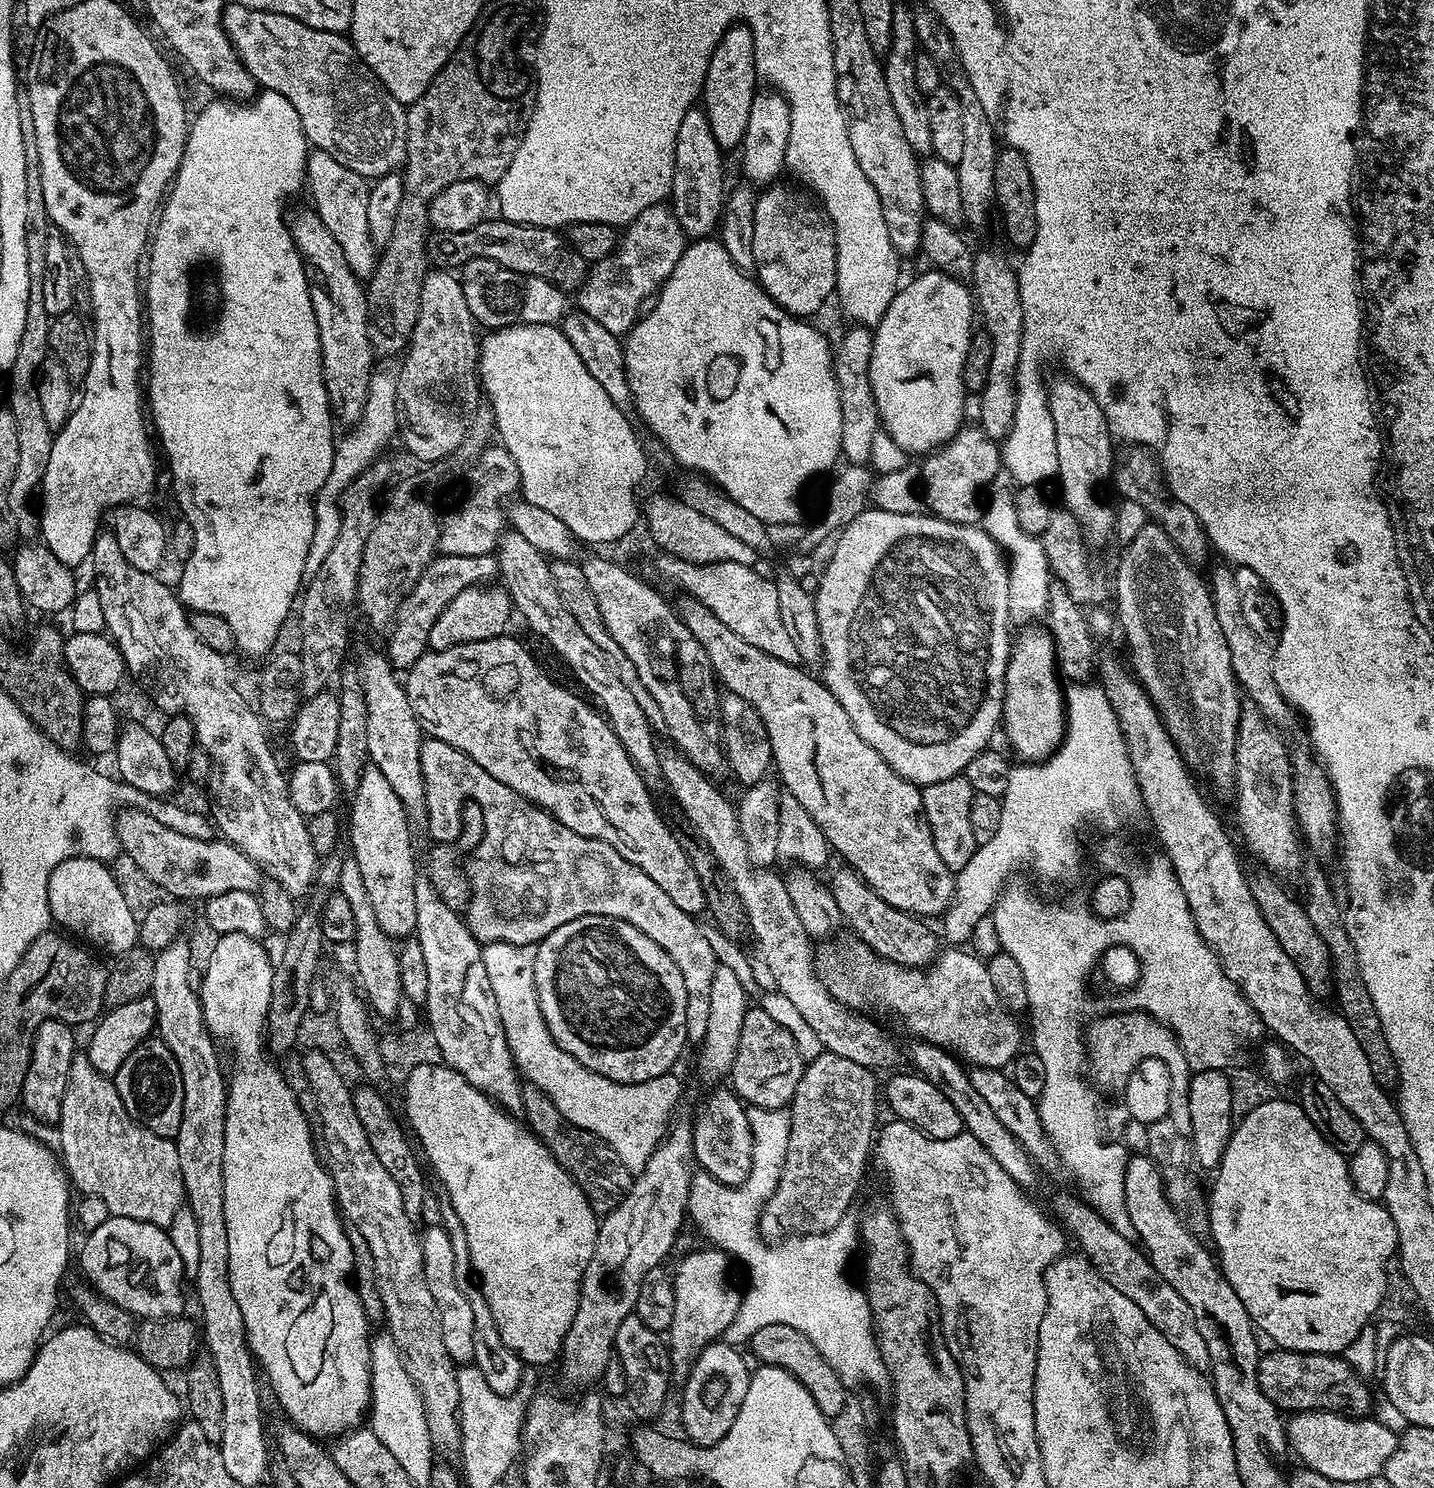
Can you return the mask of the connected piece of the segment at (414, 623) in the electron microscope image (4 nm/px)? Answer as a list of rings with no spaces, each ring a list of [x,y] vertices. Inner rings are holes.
[[[440,554],[431,560],[421,576],[407,589],[406,595],[400,601],[395,619],[390,624],[392,633],[388,636],[386,655],[392,663],[393,669],[412,668],[414,662],[418,662],[418,658],[423,656],[428,648],[428,635],[434,622],[438,622],[438,614],[442,614],[442,610],[446,610],[446,606],[450,602],[454,602],[454,598],[458,598],[458,594],[462,594],[462,590],[484,586],[495,581],[499,571],[500,561],[492,554],[486,556]]]

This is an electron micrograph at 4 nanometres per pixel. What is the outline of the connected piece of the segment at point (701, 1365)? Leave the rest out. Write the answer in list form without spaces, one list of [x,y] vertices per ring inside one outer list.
[[[723,1342],[706,1346],[694,1362],[692,1372],[682,1385],[684,1397],[680,1400],[680,1424],[693,1445],[709,1448],[726,1438],[726,1430],[734,1426],[742,1402],[746,1402],[746,1390],[750,1379],[750,1367],[740,1357],[741,1349]]]

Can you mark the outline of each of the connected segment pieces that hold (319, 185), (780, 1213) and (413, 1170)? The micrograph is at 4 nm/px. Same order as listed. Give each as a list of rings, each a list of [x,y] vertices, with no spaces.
[[[312,150],[308,153],[306,169],[306,188],[312,191],[316,199],[314,211],[326,222],[326,230],[334,234],[338,246],[342,246],[342,254],[346,254],[346,266],[362,282],[371,277],[376,269],[378,259],[377,245],[370,238],[370,222],[366,222],[366,202],[368,201],[369,181],[350,170],[336,156],[328,152]]]
[[[823,1051],[818,1058],[807,1061],[802,1078],[792,1095],[788,1117],[790,1138],[786,1142],[786,1158],[782,1166],[780,1181],[774,1190],[774,1194],[764,1203],[764,1210],[760,1218],[760,1230],[767,1241],[781,1240],[793,1234],[828,1232],[834,1226],[838,1226],[840,1220],[849,1215],[848,1207],[851,1206],[852,1199],[855,1198],[856,1191],[860,1188],[860,1179],[864,1176],[864,1167],[868,1164],[868,1156],[870,1160],[874,1152],[874,1133],[878,1128],[878,1123],[876,1124],[876,1080],[872,1076],[875,1076],[873,1069],[858,1066],[858,1062],[850,1062],[850,1058],[838,1058],[838,1054],[833,1052]]]
[[[364,1082],[360,1089],[357,1087],[352,1093],[354,1110],[358,1110],[358,1122],[362,1122],[366,1134],[370,1138],[370,1146],[374,1146],[374,1154],[378,1154],[382,1166],[386,1166],[386,1170],[390,1170],[394,1182],[398,1182],[398,1190],[402,1190],[402,1202],[406,1206],[406,1210],[416,1214],[424,1204],[424,1172],[420,1169],[412,1146],[408,1142],[410,1138],[401,1117],[399,1115],[396,1117],[392,1113],[387,1098],[376,1088],[379,1087],[368,1082]]]

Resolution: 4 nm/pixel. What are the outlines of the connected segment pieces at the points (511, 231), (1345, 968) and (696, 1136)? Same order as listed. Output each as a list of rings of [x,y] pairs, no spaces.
[[[485,218],[470,230],[461,232],[436,232],[428,238],[428,259],[437,269],[459,270],[474,258],[497,260],[502,266],[520,273],[524,278],[553,284],[565,294],[579,289],[588,277],[589,261],[559,231],[548,226],[516,224],[503,218]]]
[[[1307,861],[1302,872],[1305,872],[1306,898],[1302,903],[1307,912],[1307,917],[1313,923],[1327,946],[1332,966],[1332,990],[1338,1000],[1338,1010],[1344,1017],[1344,1021],[1350,1026],[1358,1046],[1365,1051],[1366,1058],[1370,1061],[1370,1070],[1374,1073],[1375,1081],[1386,1090],[1393,1089],[1399,1081],[1397,1074],[1396,1059],[1386,1042],[1385,1032],[1382,1030],[1381,1019],[1374,1007],[1374,1000],[1366,988],[1365,980],[1362,978],[1361,966],[1358,962],[1357,948],[1349,936],[1348,928],[1344,924],[1343,907],[1338,904],[1332,886],[1328,880],[1325,870],[1314,862]]]
[[[716,1086],[708,1101],[700,1108],[692,1124],[692,1155],[695,1163],[708,1172],[719,1184],[737,1188],[750,1178],[754,1142],[748,1121],[748,1108],[735,1092]]]

